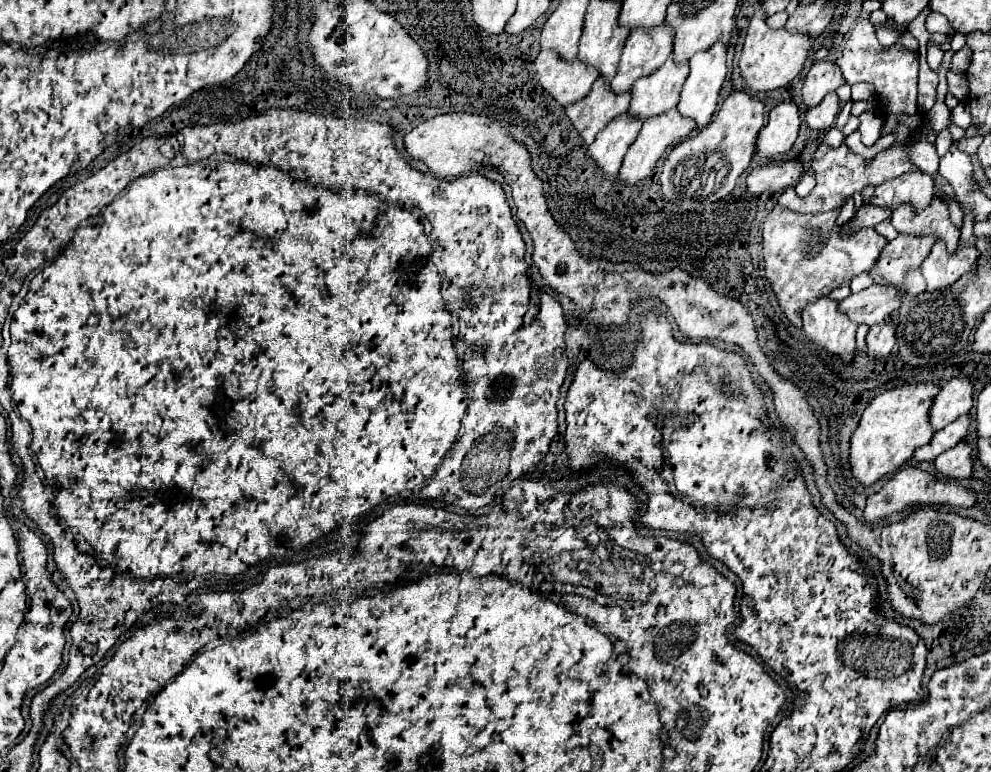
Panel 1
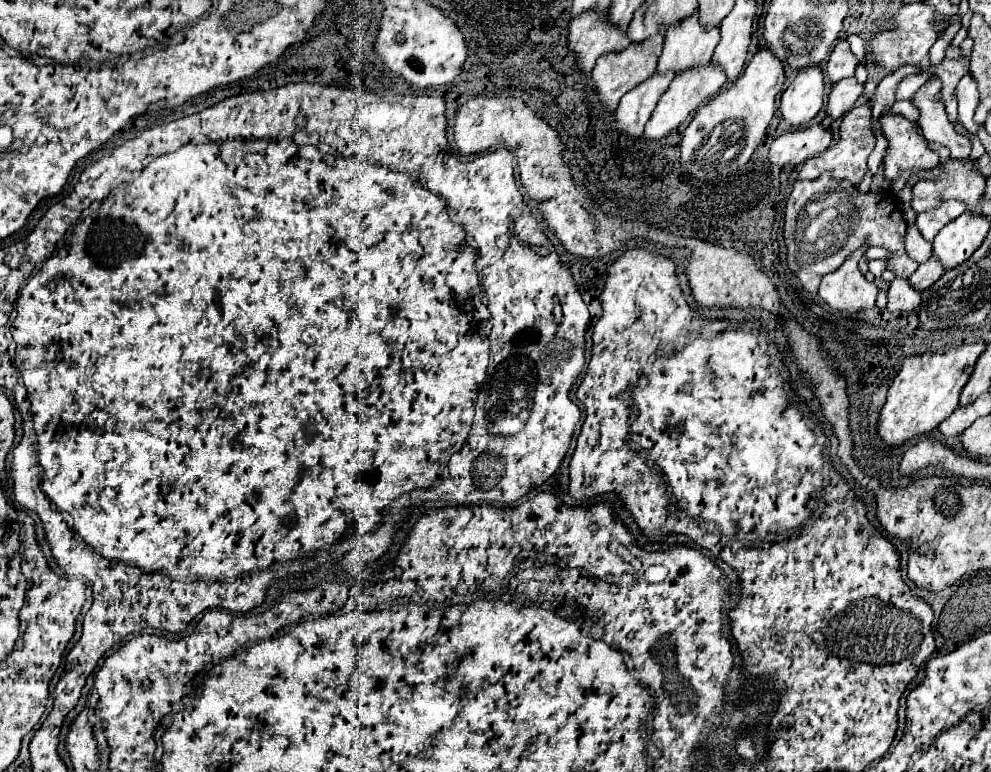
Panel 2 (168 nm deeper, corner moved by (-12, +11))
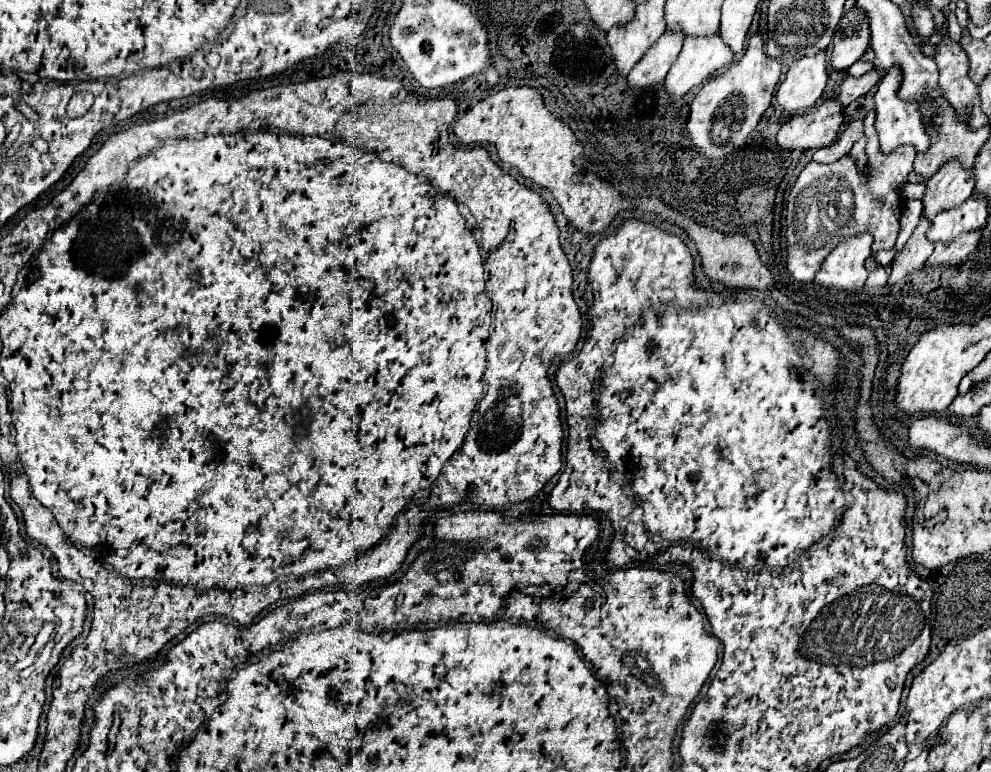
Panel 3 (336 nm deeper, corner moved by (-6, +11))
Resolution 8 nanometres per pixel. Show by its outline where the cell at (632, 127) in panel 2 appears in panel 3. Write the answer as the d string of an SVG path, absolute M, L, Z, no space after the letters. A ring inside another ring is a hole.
M679 29L665 31L655 45L641 57L641 61L631 69L627 81L631 87L649 87L657 81L663 81L669 67L677 59L681 45L683 45L683 33Z

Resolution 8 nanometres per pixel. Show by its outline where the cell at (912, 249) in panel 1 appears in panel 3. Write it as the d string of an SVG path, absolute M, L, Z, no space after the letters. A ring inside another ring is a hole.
M947 161L929 181L927 193L923 197L923 213L931 221L935 213L949 209L953 205L961 205L967 197L973 195L975 175L965 169L959 161Z

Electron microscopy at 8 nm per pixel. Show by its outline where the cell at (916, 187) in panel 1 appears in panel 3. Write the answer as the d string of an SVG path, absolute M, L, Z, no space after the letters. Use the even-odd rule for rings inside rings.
M893 67L887 71L887 75L881 79L879 89L875 93L875 105L877 105L877 119L875 129L879 133L881 149L883 153L891 153L891 149L897 149L899 145L913 145L917 151L925 151L929 147L929 135L925 133L925 127L921 123L921 111L915 101L903 101L899 99L899 81L903 79L903 73L899 67Z

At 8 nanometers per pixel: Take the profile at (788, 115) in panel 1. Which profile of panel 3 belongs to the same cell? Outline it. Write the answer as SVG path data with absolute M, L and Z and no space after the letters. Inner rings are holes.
M825 51L795 61L777 89L777 101L783 109L801 113L817 103L827 83Z

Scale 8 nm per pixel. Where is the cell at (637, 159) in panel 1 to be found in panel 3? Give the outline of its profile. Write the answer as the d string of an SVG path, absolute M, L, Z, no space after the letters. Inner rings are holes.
M715 33L711 37L687 37L679 57L675 59L675 63L671 65L671 69L665 77L665 89L671 95L671 99L679 101L679 99L683 99L683 95L689 93L689 89L693 89L693 87L701 85L703 81L711 79L715 73L729 67L731 63L733 63L733 51L721 39L719 33Z

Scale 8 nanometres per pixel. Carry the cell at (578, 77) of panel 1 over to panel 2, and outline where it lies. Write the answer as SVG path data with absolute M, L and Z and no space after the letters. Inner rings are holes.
M587 13L585 17L577 17L569 23L567 33L567 51L575 61L581 61L581 73L589 75L595 67L597 59L607 53L619 53L629 45L629 37L617 33L617 29L609 29L605 17L593 17Z

